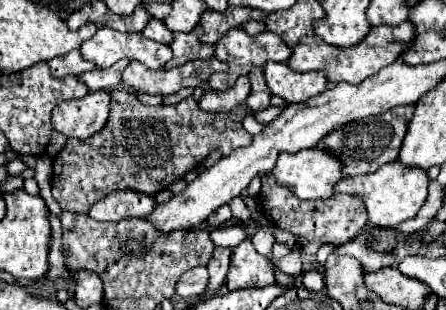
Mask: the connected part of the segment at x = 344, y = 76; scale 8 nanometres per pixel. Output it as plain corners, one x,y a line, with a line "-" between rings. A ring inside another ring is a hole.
406,21
404,25
380,25
372,27
372,33
356,49
336,49
334,45
328,45
320,41
320,37
304,37
296,49
292,49
292,57
288,59
288,67
294,71
324,71
328,75
328,81
338,85
338,83
350,83
350,85
360,85
366,77
372,73
378,73
382,67
394,63
404,49
416,39
416,27
414,23

